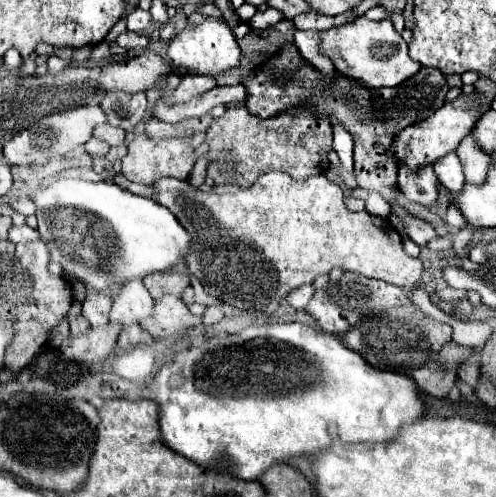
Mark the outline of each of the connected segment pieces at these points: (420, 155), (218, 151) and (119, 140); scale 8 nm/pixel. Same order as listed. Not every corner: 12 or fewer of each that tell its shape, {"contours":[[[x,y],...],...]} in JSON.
{"contours":[[[460,95],[402,129],[394,161],[410,169],[456,151],[480,117]],[[232,107],[206,131],[206,173],[250,187],[262,173],[328,169],[330,119]],[[100,125],[96,137],[108,145],[124,145],[126,133],[120,127]]]}

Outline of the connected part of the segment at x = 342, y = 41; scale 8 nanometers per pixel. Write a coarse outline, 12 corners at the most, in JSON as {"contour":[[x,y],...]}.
{"contour":[[390,19],[320,31],[322,55],[368,87],[416,75]]}

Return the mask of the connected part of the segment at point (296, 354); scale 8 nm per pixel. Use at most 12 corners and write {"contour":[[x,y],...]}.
{"contour":[[302,323],[178,353],[164,443],[256,481],[424,413],[410,377]]}

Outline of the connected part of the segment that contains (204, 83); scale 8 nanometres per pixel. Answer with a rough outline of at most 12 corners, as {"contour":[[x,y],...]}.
{"contour":[[184,75],[174,99],[188,101],[210,91],[214,77]]}

